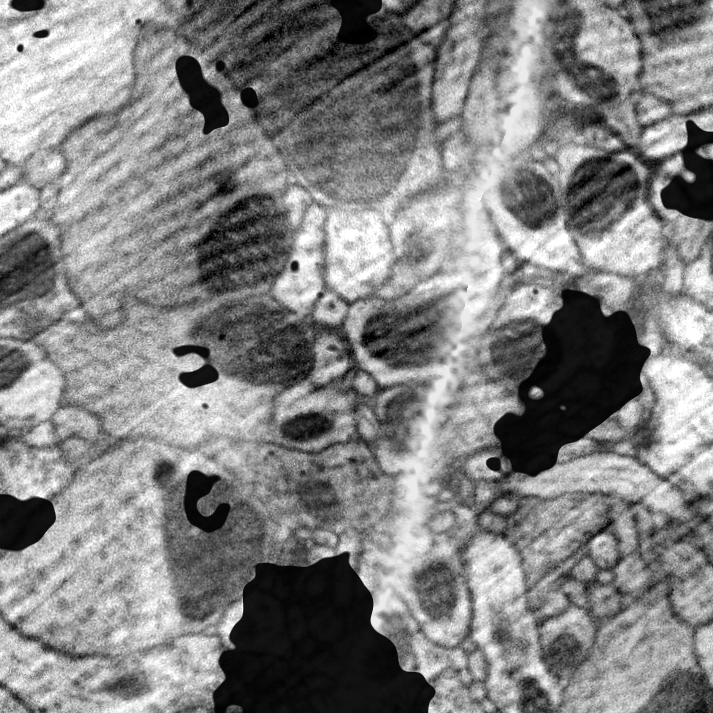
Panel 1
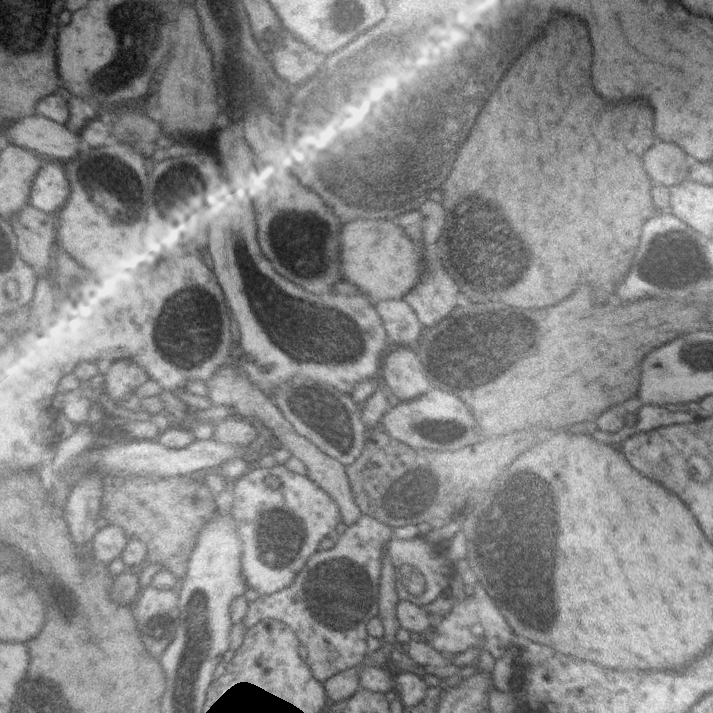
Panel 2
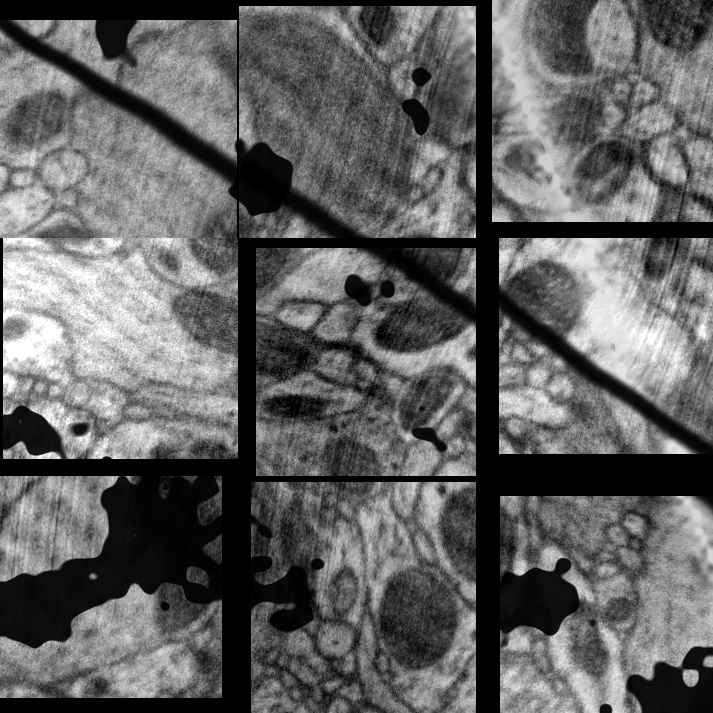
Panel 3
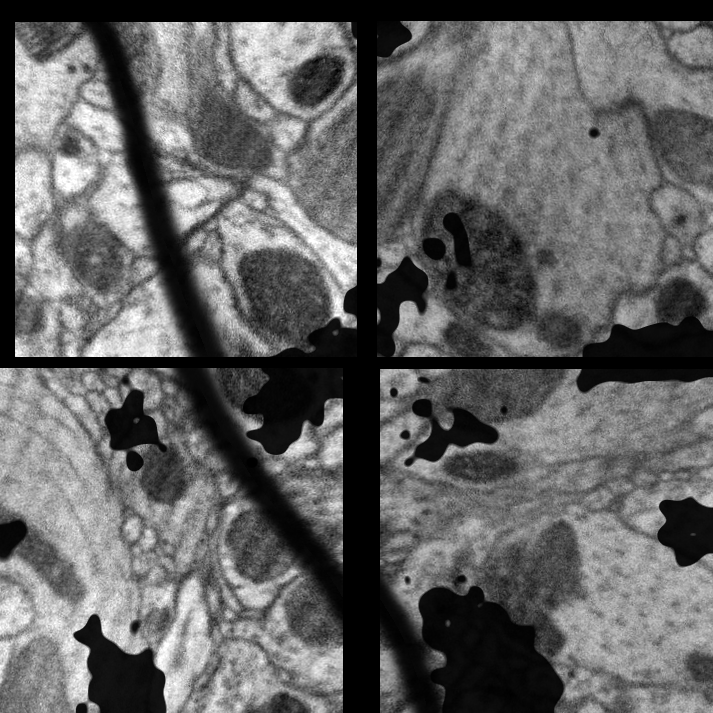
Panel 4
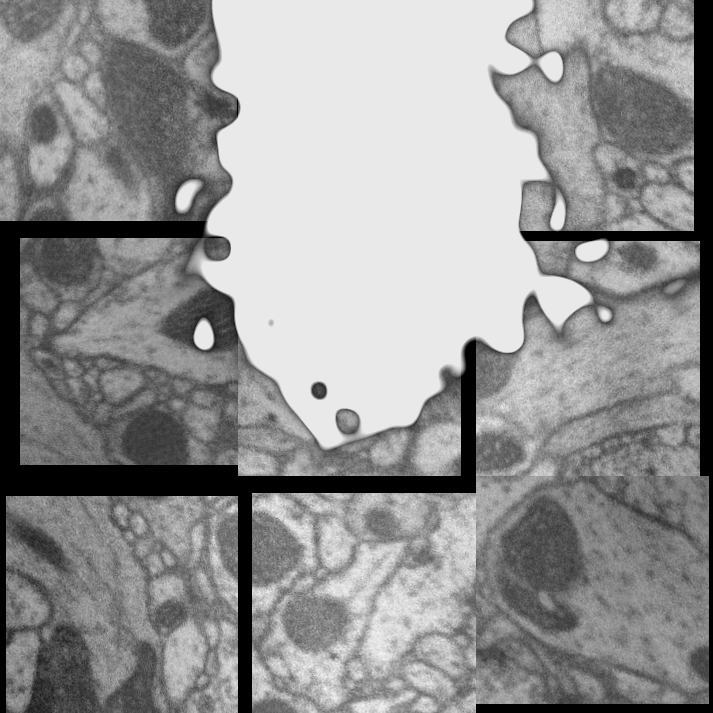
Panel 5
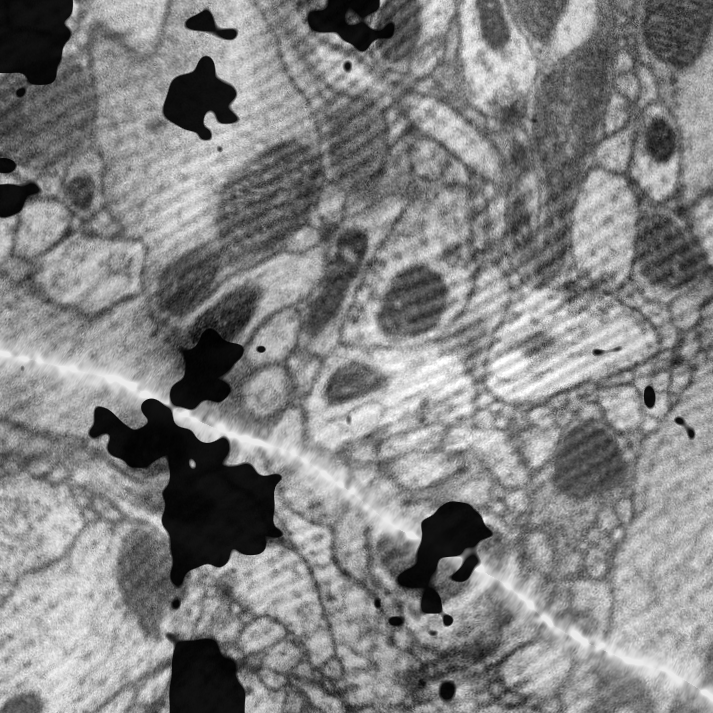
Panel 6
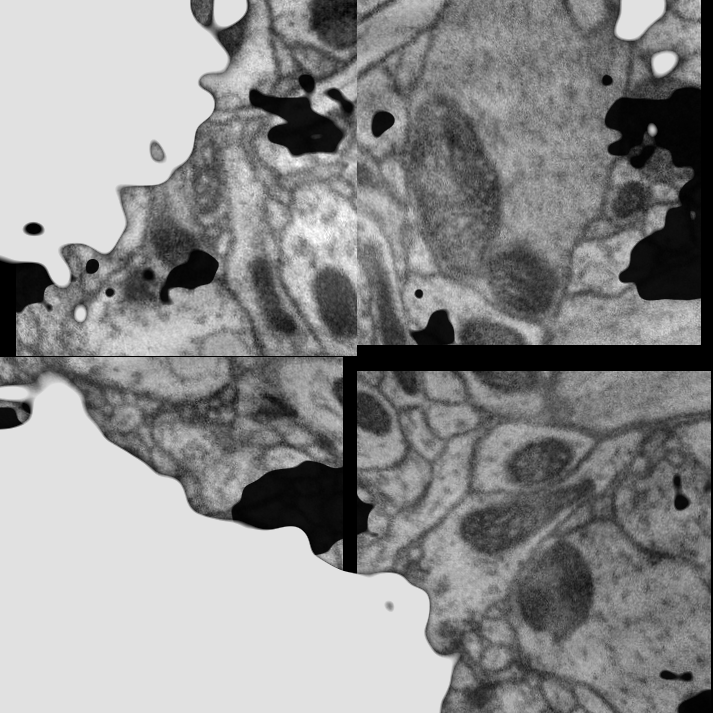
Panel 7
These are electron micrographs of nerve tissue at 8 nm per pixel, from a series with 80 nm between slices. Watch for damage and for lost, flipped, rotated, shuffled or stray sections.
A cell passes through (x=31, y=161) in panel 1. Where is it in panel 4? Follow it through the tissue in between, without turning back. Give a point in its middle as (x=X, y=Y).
(x=681, y=214)

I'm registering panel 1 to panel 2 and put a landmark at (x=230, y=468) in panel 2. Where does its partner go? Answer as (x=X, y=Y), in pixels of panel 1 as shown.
(x=487, y=499)

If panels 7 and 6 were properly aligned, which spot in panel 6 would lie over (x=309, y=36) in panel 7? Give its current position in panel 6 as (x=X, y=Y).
(x=426, y=43)

